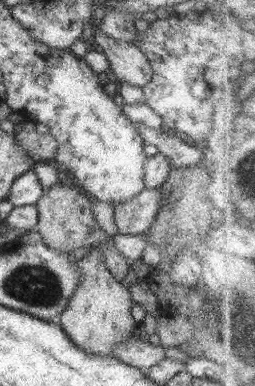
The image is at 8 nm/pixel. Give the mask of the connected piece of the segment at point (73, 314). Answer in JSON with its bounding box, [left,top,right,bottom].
[61,247,137,357]

